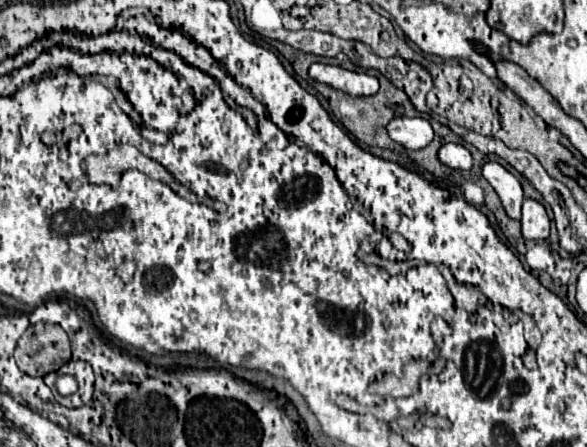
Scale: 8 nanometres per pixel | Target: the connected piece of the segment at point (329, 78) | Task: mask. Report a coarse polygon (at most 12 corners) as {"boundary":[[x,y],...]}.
{"boundary":[[328,63],[310,65],[310,77],[348,95],[378,93],[378,79]]}

